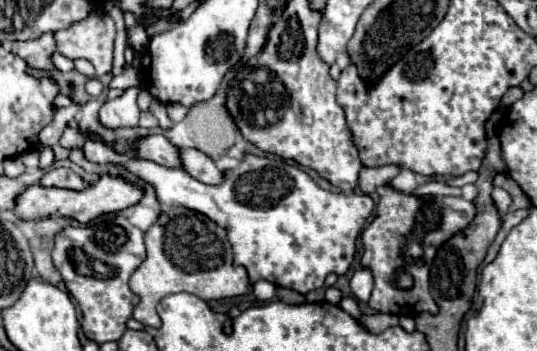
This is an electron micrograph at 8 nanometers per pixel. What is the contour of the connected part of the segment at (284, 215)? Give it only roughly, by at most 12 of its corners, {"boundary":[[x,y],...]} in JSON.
{"boundary":[[70,126],[60,146],[124,166],[228,232],[252,284],[300,294],[350,268],[370,196],[246,154],[208,186]]}

